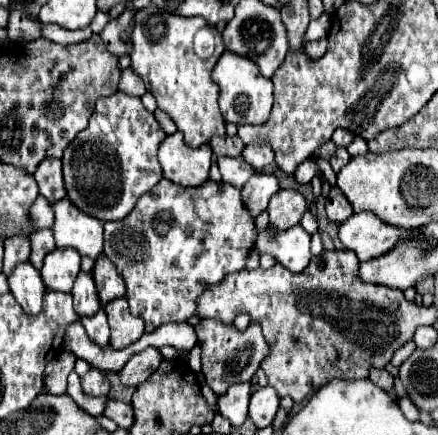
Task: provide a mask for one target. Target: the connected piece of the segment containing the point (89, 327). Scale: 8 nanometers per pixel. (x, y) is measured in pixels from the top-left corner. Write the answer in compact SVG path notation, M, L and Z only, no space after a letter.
M100 306L100 310L98 310L94 316L84 318L84 320L82 320L82 326L86 328L86 334L90 336L92 342L96 342L98 346L108 346L110 328L108 328L108 322L106 322L104 306Z

